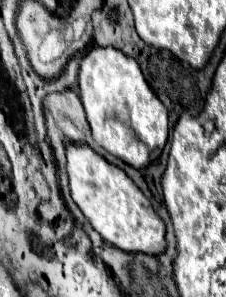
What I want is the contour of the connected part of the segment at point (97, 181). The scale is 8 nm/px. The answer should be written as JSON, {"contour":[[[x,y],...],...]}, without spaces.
{"contour":[[[83,142],[67,144],[65,158],[71,198],[105,242],[111,242],[125,252],[161,254],[165,250],[165,224],[155,214],[151,202],[121,168],[109,164],[91,150],[91,146],[83,146]]]}

